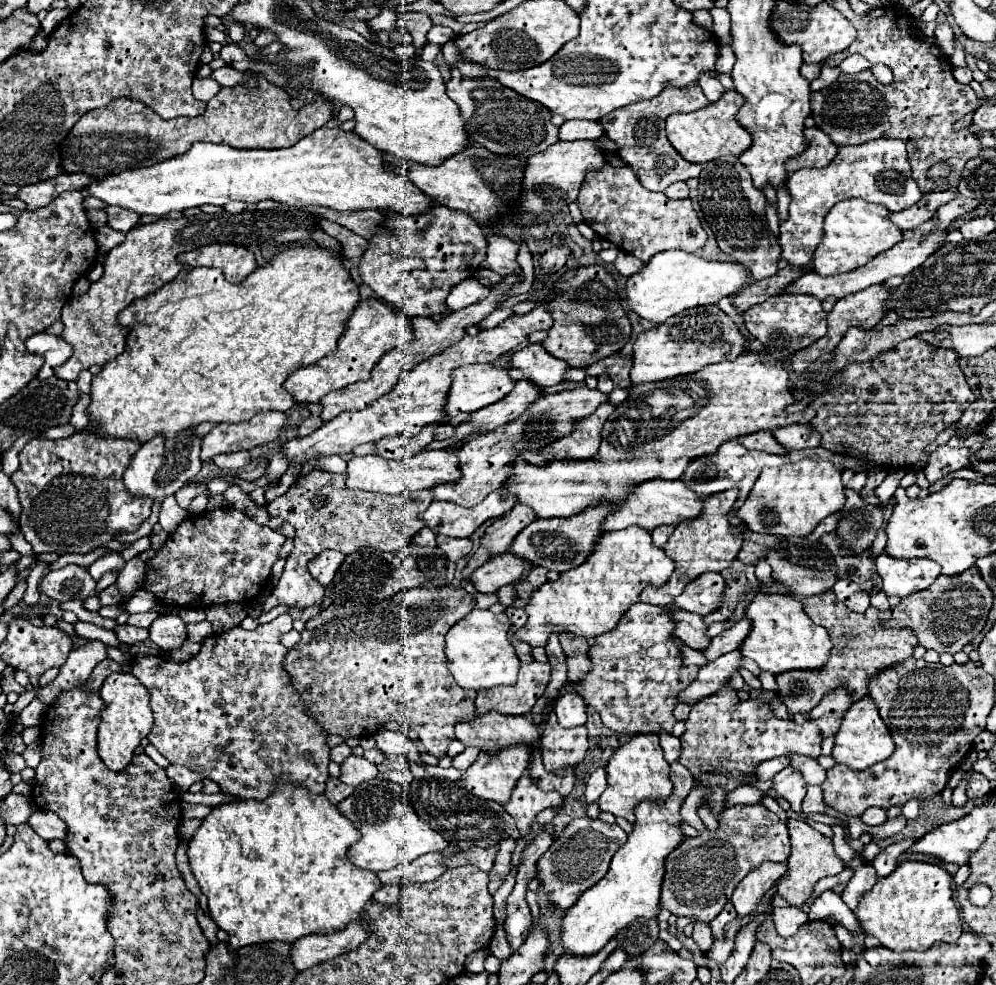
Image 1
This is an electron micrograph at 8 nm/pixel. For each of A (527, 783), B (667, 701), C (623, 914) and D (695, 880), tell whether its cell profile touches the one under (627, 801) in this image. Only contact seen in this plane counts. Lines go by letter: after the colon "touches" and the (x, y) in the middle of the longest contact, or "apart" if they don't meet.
A: apart
B: touches (645, 732)
C: touches (655, 801)
D: apart

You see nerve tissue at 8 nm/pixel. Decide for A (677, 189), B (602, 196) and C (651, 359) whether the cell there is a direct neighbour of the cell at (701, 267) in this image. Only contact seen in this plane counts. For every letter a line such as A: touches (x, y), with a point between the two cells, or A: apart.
A: apart
B: touches (669, 250)
C: touches (685, 310)

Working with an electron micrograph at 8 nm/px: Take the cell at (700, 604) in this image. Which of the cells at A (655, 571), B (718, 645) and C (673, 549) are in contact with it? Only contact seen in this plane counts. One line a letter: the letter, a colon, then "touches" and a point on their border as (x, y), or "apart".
A: apart
B: apart
C: touches (692, 580)

